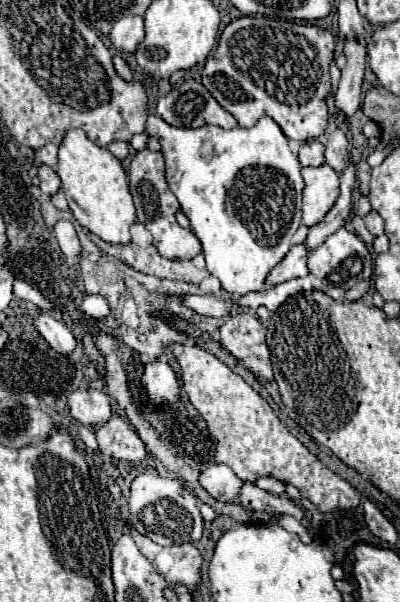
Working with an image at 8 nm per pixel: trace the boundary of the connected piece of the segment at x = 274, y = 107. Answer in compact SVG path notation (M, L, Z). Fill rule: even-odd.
M241 16L225 26L215 54L203 68L203 86L235 116L239 126L251 128L261 116L271 116L289 140L309 140L325 132L327 96L331 92L329 64L335 36L311 24Z

